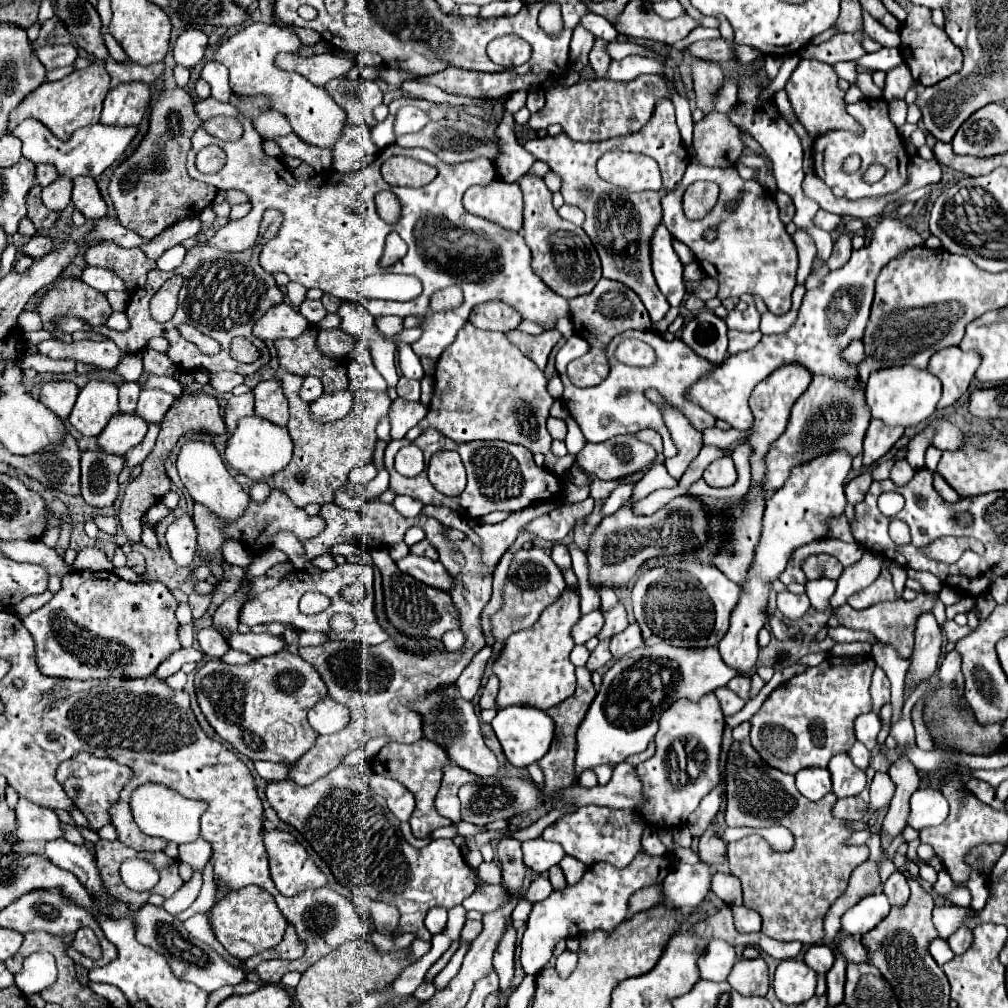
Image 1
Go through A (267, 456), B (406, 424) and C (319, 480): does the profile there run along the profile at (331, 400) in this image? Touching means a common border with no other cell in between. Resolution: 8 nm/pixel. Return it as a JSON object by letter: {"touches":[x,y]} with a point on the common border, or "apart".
{"A":"apart","B":"apart","C":{"touches":[335,419]}}

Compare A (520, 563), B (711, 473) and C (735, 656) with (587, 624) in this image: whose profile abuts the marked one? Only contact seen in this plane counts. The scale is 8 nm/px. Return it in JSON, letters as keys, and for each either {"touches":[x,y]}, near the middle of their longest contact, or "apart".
{"A":"apart","B":"apart","C":"apart"}

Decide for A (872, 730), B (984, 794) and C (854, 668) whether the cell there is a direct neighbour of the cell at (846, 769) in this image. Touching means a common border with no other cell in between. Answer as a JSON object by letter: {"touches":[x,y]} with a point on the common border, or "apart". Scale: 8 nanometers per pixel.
{"A":"apart","B":"apart","C":{"touches":[834,756]}}

